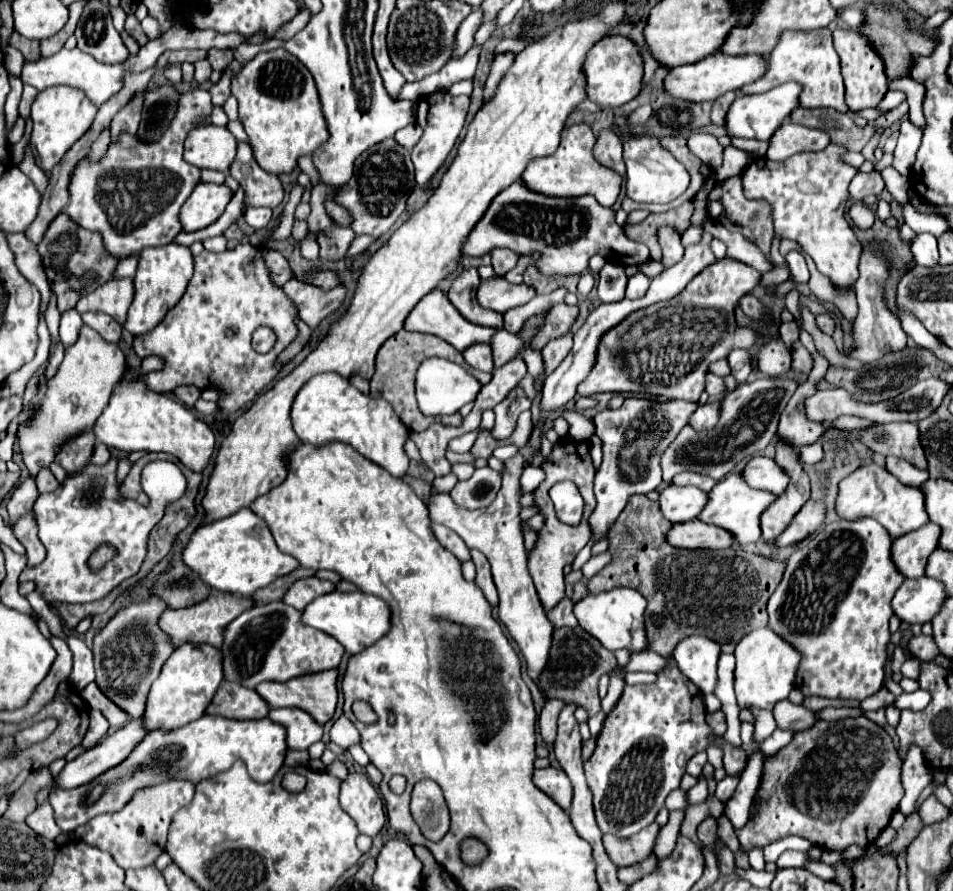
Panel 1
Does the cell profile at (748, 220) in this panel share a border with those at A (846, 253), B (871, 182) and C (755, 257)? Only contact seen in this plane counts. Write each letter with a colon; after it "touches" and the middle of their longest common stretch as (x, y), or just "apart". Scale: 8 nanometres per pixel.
A: touches (757, 200)
B: apart
C: touches (759, 250)

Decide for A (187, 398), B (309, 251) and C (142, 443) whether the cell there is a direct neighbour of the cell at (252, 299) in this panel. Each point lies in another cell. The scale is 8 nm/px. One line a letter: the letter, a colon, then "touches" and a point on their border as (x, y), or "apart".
A: touches (188, 384)
B: apart
C: touches (153, 389)

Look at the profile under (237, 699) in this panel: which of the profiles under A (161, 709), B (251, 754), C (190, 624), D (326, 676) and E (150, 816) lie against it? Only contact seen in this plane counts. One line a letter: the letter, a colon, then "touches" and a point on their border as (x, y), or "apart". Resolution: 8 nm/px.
A: touches (213, 696)
B: touches (235, 718)
C: apart
D: touches (263, 698)
E: apart

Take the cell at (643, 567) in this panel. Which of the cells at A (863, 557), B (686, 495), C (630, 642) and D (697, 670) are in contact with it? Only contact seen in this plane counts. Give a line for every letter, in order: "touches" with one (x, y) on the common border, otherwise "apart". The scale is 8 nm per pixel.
A: touches (773, 591)
B: touches (662, 513)
C: touches (644, 610)
D: touches (695, 634)

